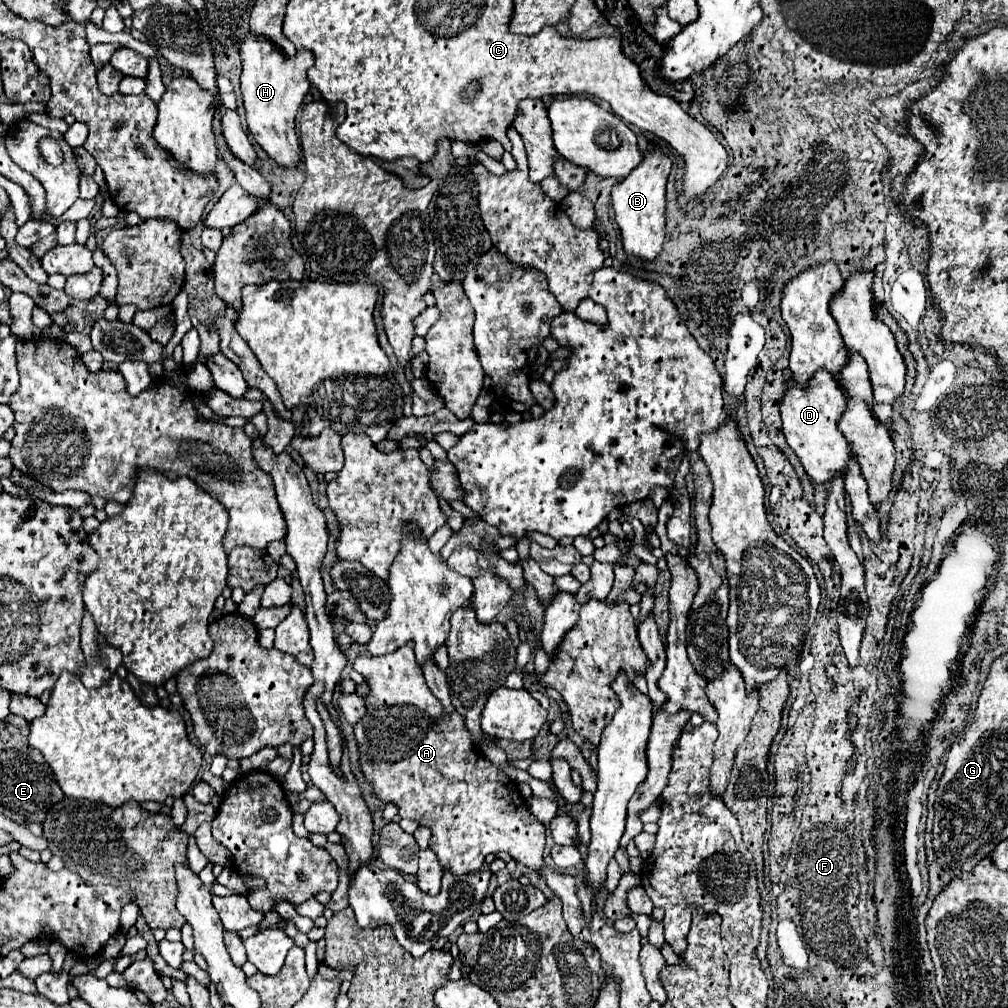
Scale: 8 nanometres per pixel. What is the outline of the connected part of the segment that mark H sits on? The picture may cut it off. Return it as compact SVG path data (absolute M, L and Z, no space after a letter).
M250 32L246 34L240 46L240 56L244 62L240 76L240 90L250 134L268 152L272 160L280 162L282 166L298 166L302 152L294 130L294 118L304 102L304 96L310 90L306 70L314 64L314 54L302 48L288 58L278 46L268 42L268 38Z

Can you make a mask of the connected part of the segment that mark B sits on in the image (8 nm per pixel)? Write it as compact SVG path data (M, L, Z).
M658 150L644 152L644 160L612 188L612 206L616 212L616 222L622 230L622 242L628 254L640 256L644 260L654 260L662 250L664 228L666 228L666 180L670 174L670 158Z

